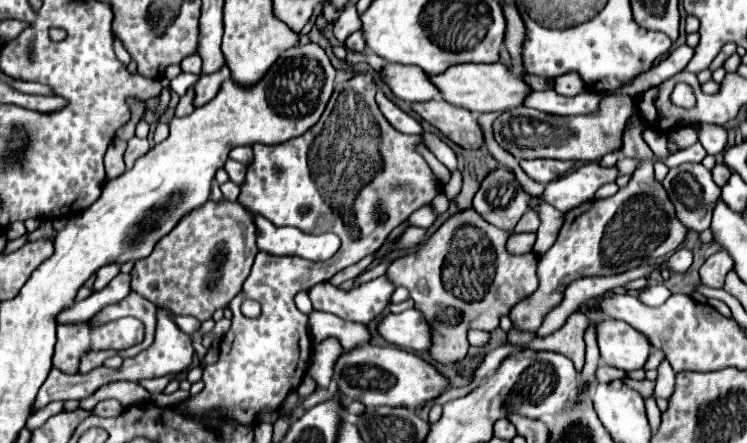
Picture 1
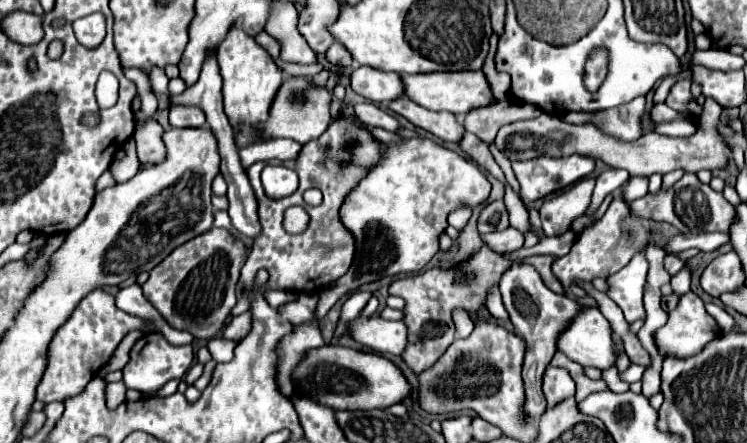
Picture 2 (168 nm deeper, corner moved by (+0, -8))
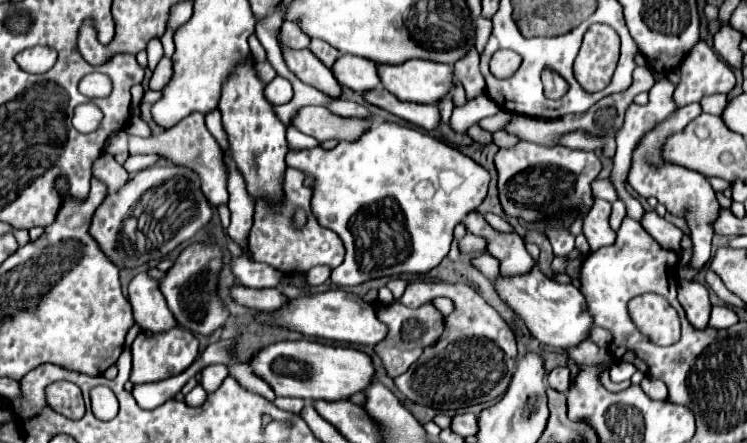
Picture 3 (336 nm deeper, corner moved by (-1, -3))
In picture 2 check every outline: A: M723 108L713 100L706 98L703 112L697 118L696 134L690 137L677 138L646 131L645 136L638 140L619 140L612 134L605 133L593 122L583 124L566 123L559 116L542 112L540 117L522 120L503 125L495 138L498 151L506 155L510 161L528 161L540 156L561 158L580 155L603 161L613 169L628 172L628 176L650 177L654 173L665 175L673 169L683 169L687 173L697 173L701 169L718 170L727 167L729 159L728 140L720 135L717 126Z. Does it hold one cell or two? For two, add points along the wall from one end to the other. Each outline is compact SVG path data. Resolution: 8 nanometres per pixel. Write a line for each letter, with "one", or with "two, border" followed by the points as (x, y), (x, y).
A: one

